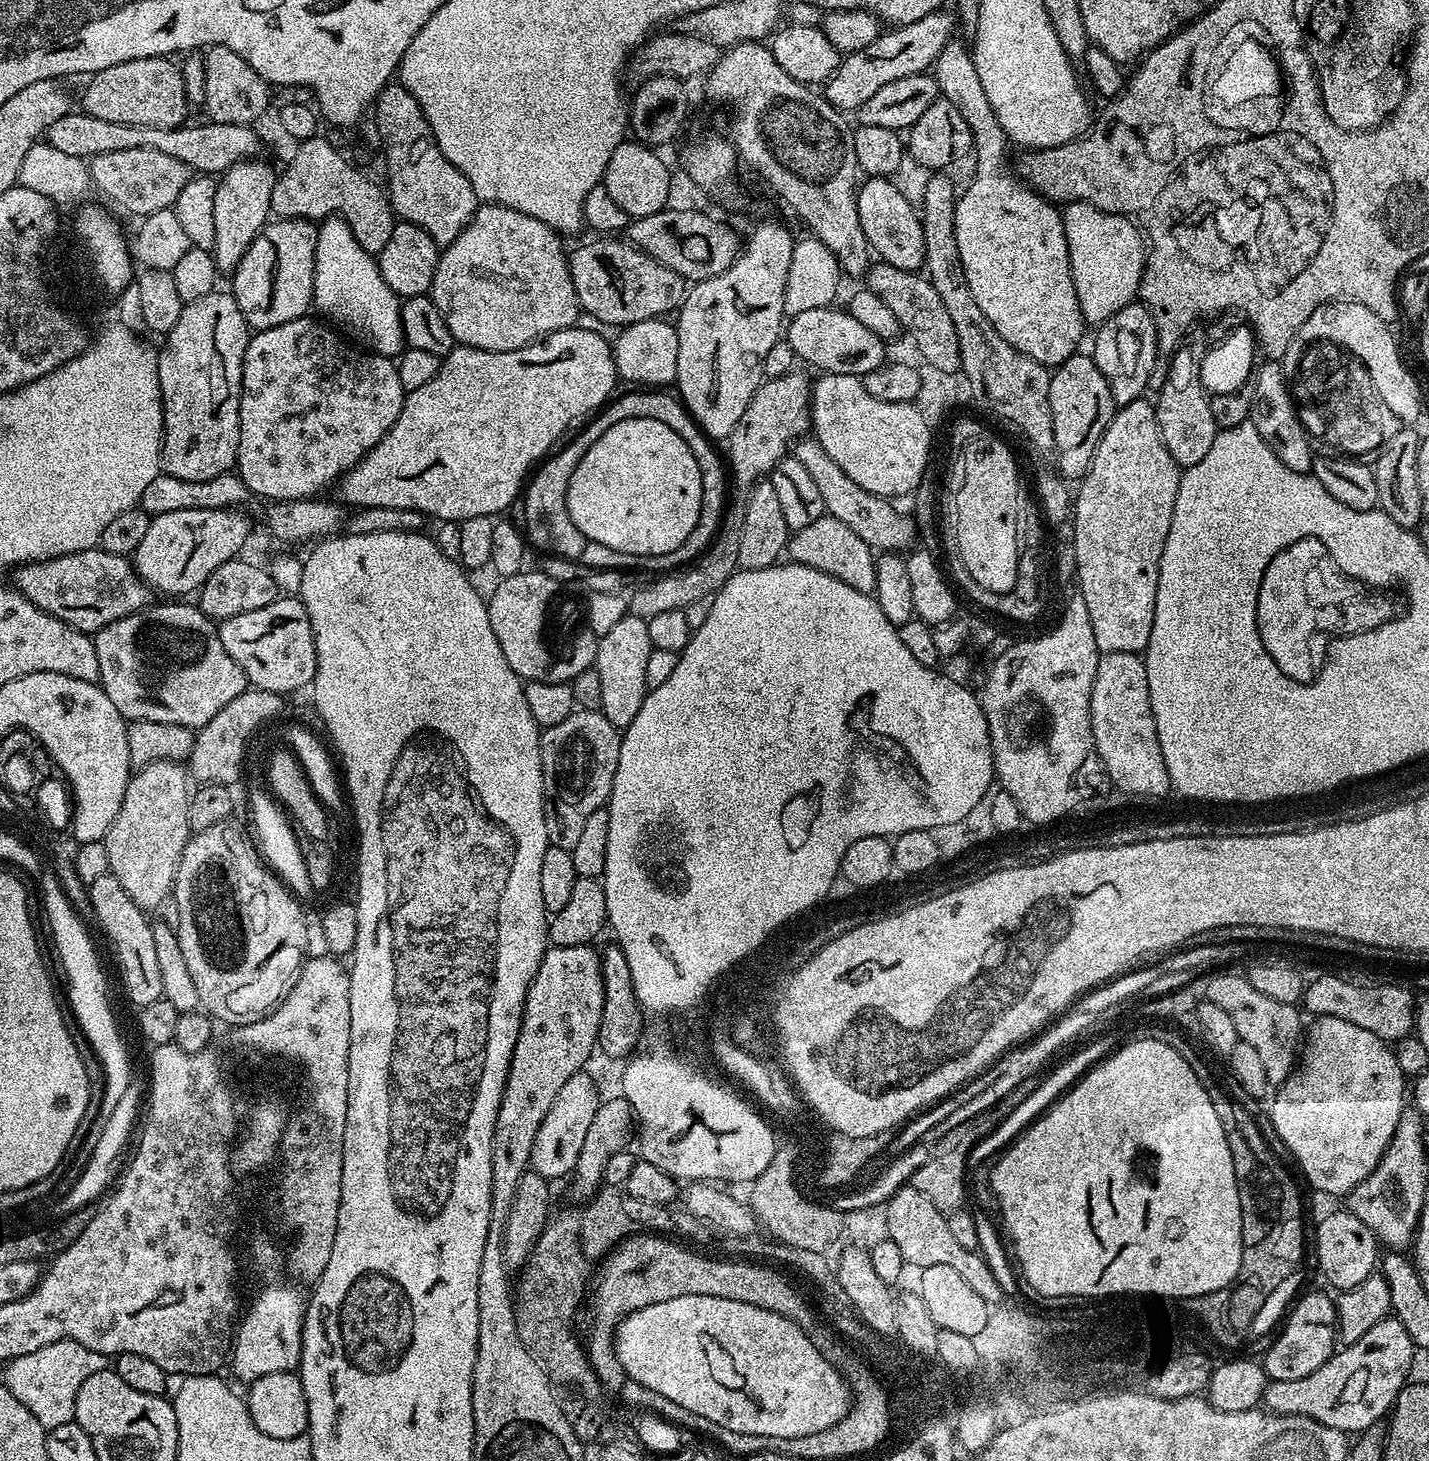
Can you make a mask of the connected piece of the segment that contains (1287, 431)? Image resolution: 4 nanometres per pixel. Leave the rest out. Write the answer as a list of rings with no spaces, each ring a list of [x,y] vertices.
[[[1264,362],[1264,365],[1259,365],[1254,376],[1256,389],[1251,389],[1250,392],[1254,401],[1250,423],[1256,427],[1258,434],[1262,434],[1270,450],[1274,450],[1274,454],[1278,454],[1278,458],[1286,462],[1286,466],[1290,466],[1290,470],[1311,473],[1314,451],[1312,452],[1312,444],[1308,441],[1308,432],[1292,405],[1292,392],[1288,389],[1288,380],[1284,375],[1285,369],[1279,363]]]

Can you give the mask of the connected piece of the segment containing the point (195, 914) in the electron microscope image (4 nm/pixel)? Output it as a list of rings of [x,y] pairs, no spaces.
[[[225,822],[218,826],[210,826],[210,830],[197,832],[189,839],[188,845],[182,850],[182,858],[178,862],[176,882],[172,886],[172,896],[174,901],[176,900],[174,927],[178,946],[182,946],[186,967],[189,968],[191,976],[194,977],[200,999],[200,1008],[211,1016],[213,1021],[225,1020],[226,1023],[232,1024],[231,1026],[239,1026],[258,1022],[263,1016],[268,1015],[272,1009],[277,1008],[286,993],[294,986],[300,973],[300,967],[306,959],[306,922],[304,921],[305,909],[300,908],[301,901],[288,890],[283,880],[276,875],[272,868],[266,866],[257,845],[251,839],[248,841],[238,829],[231,828],[230,825],[231,823]]]

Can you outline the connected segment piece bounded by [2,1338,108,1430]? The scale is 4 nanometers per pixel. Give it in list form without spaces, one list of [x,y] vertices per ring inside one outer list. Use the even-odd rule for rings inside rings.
[[[65,1338],[36,1350],[33,1354],[20,1355],[7,1361],[3,1367],[2,1382],[47,1430],[66,1425],[75,1419],[79,1387],[90,1374],[105,1371],[107,1364],[107,1357],[100,1352],[92,1351],[76,1340]]]

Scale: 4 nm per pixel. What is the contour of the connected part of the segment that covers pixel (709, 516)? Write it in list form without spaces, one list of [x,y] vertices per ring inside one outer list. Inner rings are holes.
[[[668,390],[628,391],[632,392],[626,393],[625,396],[617,395],[611,402],[605,403],[604,407],[587,421],[592,425],[592,432],[606,434],[606,430],[610,430],[610,426],[614,426],[614,422],[622,422],[626,418],[654,418],[658,422],[670,426],[670,430],[674,430],[674,434],[678,434],[678,438],[682,438],[682,442],[686,442],[686,446],[690,446],[690,454],[694,454],[694,459],[698,461],[698,466],[702,470],[702,510],[698,514],[698,526],[694,526],[694,530],[690,530],[690,538],[686,538],[686,542],[682,542],[682,546],[678,546],[678,550],[670,550],[672,567],[676,570],[680,568],[676,560],[681,560],[684,566],[691,565],[700,553],[712,543],[726,515],[724,495],[728,492],[728,484],[730,488],[730,476],[726,471],[726,464],[721,453],[720,456],[716,453],[717,445],[705,436],[700,425],[693,420],[692,413],[671,391],[669,391],[670,393]]]

